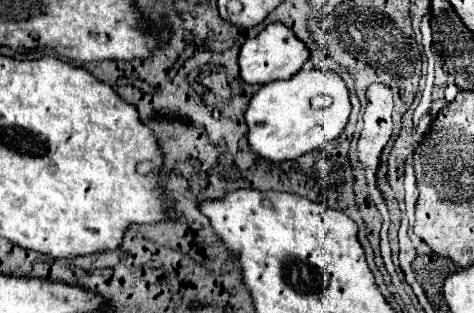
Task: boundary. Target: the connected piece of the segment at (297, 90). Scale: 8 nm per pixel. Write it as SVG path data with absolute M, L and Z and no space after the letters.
M300 70L288 80L264 84L244 114L252 152L270 162L296 160L340 136L350 116L348 88L340 76L326 70Z

